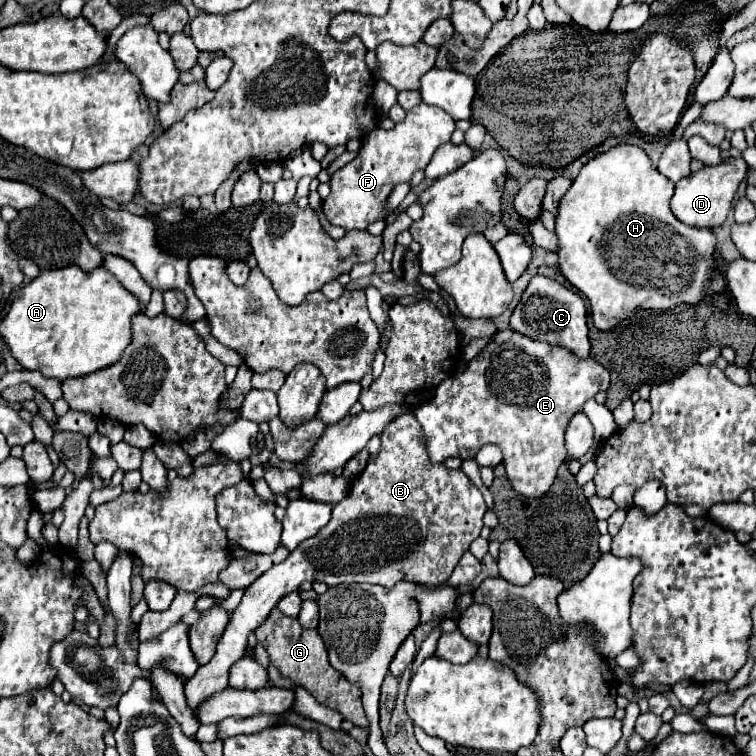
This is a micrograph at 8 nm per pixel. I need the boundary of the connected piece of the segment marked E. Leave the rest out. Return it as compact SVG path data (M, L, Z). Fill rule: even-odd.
M505 329L491 337L461 375L441 381L433 399L415 407L413 415L421 425L421 443L433 463L443 463L449 457L461 457L463 461L473 459L483 445L491 443L503 451L503 465L511 487L525 497L537 497L549 491L559 465L567 459L563 435L569 419L575 413L581 413L583 405L599 391L607 391L607 387L609 371L593 357L577 359L577 355L569 353L565 347L533 341L513 329Z

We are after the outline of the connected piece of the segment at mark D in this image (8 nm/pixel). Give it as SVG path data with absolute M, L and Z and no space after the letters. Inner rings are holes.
M739 157L735 165L713 165L713 167L703 167L697 173L691 173L683 177L675 185L675 195L671 199L671 211L677 215L679 221L693 225L693 227L707 227L713 229L721 225L727 219L729 213L729 203L733 201L739 183L747 175L747 163Z

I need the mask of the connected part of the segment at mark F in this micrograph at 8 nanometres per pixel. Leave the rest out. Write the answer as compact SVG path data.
M417 105L407 117L395 125L395 129L385 131L377 127L369 131L363 139L363 145L357 151L357 157L349 161L343 169L331 175L331 193L323 201L323 213L331 225L351 229L367 229L369 223L381 219L381 205L389 197L395 185L409 183L411 175L417 169L425 169L441 143L447 143L455 131L455 121L445 115L439 107Z

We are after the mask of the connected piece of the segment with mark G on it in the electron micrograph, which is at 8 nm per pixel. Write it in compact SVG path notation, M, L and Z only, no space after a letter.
M273 609L269 613L269 617L255 629L255 637L267 649L269 661L271 661L271 665L275 665L279 669L281 677L307 689L319 703L323 703L329 709L339 711L343 715L343 719L351 721L353 725L363 727L363 729L369 725L363 705L361 705L359 687L345 681L345 677L329 665L325 645L315 629L311 629L311 631L301 629L297 619L281 615L277 609Z

